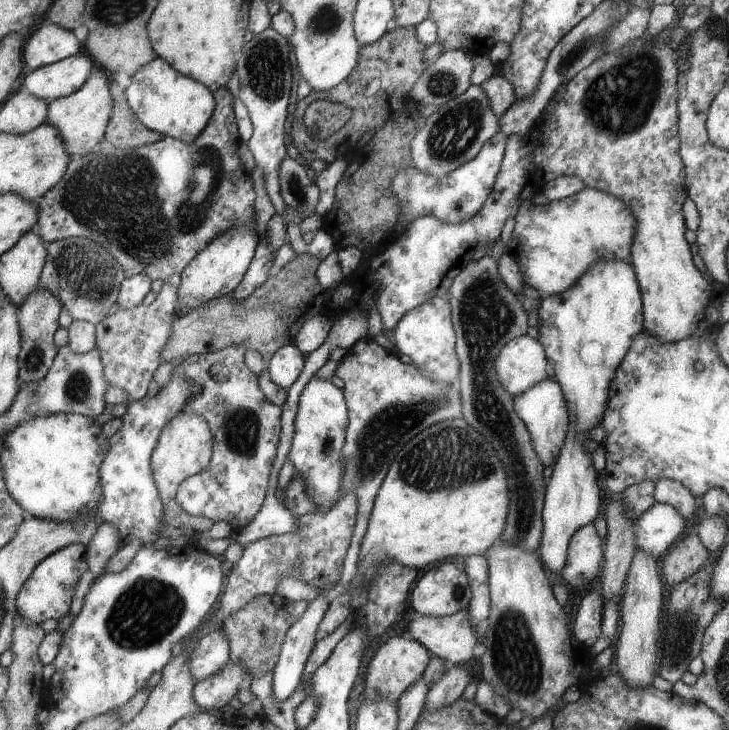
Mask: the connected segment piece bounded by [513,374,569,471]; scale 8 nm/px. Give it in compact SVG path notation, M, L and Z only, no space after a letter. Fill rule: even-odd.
M551 374L548 379L535 384L513 399L516 414L525 422L530 433L532 446L546 470L549 471L563 448L562 442L565 442L565 438L568 436L569 410L564 392Z

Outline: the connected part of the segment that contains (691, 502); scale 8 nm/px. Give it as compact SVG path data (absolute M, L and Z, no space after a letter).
M672 479L657 480L654 496L656 503L677 507L687 521L700 513L698 498L681 482Z

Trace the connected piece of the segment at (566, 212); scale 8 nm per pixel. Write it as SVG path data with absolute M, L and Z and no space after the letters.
M590 187L559 201L547 199L537 190L523 198L514 219L508 254L517 260L525 284L544 296L565 293L600 260L630 263L637 236L633 210L621 198Z

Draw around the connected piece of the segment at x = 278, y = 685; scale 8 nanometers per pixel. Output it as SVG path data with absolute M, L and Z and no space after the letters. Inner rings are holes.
M319 589L319 595L313 601L310 601L307 610L289 628L288 633L285 634L286 640L284 646L281 648L280 660L277 662L276 668L272 670L272 696L274 696L277 702L284 704L303 680L302 673L306 661L315 645L320 621L325 615L325 610L329 607L332 596L332 591L328 591L327 589L322 591Z

